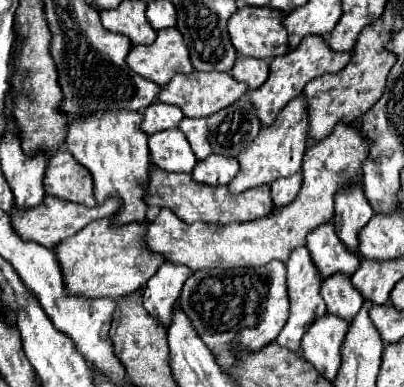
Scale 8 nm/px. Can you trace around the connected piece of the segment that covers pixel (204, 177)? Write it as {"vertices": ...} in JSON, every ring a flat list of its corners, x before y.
{"vertices":[[210,155,208,159,202,159,196,163,192,177,198,183,206,185,228,185,232,177,240,171,240,163,234,157,222,157,222,155]]}

